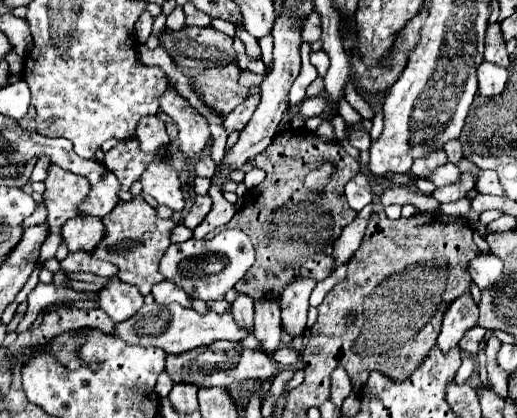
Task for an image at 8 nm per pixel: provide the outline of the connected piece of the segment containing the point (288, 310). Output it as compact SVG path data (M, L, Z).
M300 277L292 279L288 287L284 287L284 293L280 297L282 307L282 327L292 337L300 337L306 333L306 315L308 315L308 297L316 285L316 279L312 277Z

